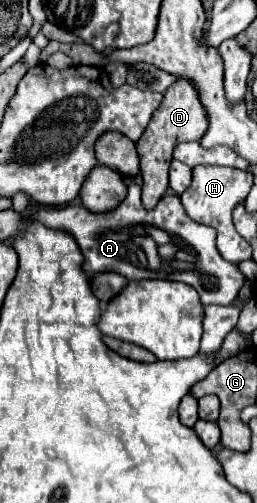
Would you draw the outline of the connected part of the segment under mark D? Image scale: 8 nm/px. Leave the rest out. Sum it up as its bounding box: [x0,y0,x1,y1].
[137,78,209,208]

